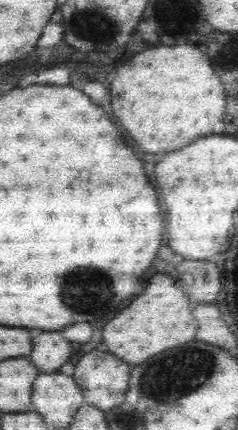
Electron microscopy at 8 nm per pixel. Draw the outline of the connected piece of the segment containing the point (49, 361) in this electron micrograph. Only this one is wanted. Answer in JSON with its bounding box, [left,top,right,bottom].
[31,332,71,372]

